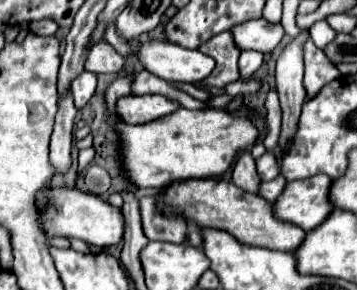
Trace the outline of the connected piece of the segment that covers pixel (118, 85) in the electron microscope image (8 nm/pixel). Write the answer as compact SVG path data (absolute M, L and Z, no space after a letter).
M123 73L123 75L119 75L109 87L107 87L107 93L105 93L105 99L107 99L107 111L109 111L109 115L113 115L115 117L115 101L119 99L119 97L123 97L123 95L131 95L131 81L133 81L133 77L129 75L129 73Z

